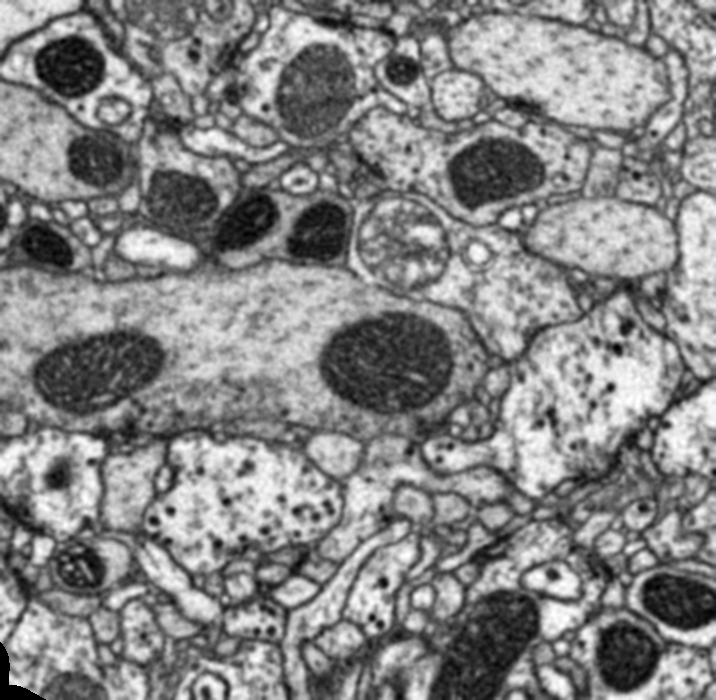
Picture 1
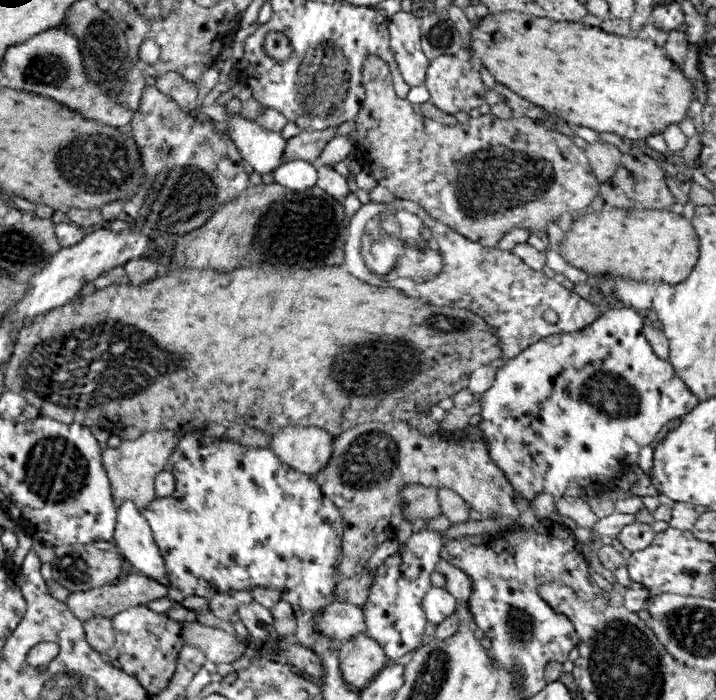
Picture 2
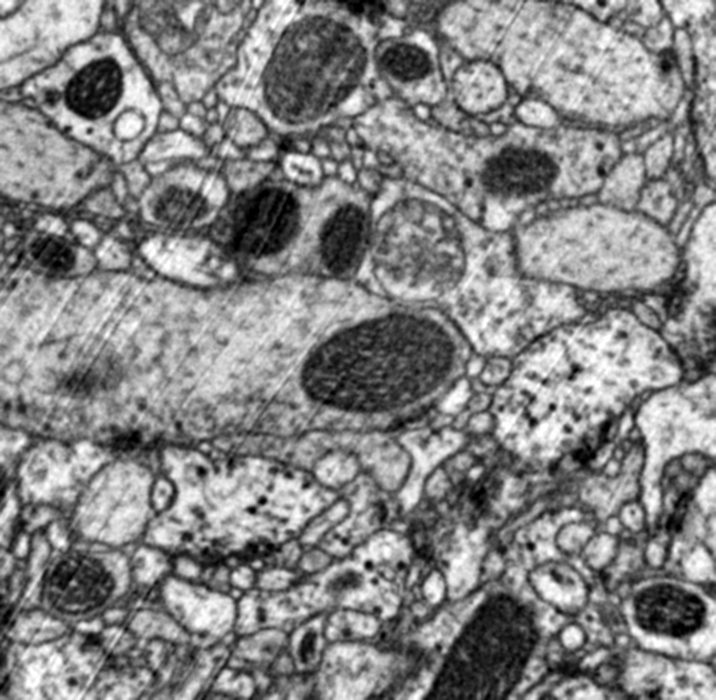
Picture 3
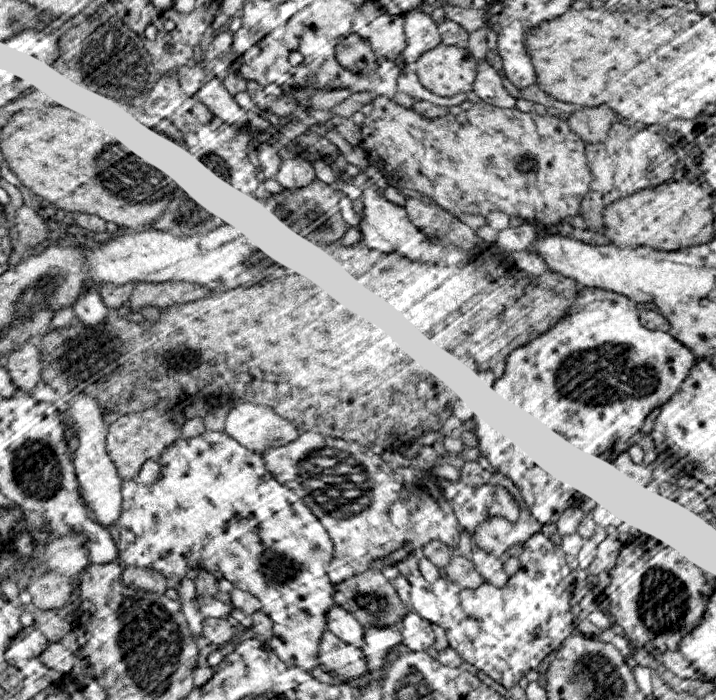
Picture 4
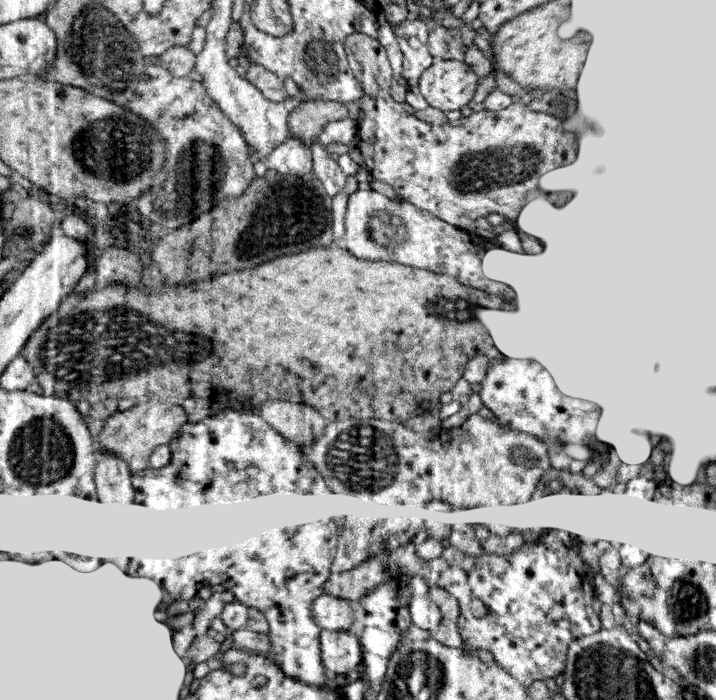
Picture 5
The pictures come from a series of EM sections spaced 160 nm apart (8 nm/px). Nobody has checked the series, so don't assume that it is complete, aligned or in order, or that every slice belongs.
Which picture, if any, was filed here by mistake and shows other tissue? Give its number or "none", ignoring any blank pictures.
none

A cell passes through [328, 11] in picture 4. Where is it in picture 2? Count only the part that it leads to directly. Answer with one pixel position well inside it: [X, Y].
[321, 86]

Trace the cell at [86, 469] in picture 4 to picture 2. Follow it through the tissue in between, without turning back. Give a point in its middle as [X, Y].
[136, 541]

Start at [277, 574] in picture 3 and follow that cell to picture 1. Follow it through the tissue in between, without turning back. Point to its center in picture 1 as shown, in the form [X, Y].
[295, 591]

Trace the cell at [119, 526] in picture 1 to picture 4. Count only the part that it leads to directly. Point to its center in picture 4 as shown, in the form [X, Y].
[132, 440]

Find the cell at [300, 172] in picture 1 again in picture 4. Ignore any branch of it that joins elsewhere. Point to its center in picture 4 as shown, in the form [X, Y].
[294, 172]

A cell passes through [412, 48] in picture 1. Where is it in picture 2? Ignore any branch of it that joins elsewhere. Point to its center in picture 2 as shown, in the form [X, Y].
[404, 32]

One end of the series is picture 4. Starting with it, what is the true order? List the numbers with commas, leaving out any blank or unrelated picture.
4, 5, 2, 1, 3

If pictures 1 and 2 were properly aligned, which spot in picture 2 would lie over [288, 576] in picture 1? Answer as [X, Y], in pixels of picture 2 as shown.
[302, 603]

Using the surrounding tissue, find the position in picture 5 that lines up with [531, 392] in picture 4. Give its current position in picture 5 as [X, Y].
[527, 381]

